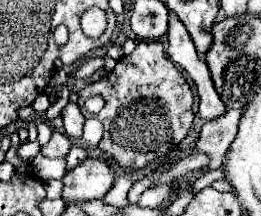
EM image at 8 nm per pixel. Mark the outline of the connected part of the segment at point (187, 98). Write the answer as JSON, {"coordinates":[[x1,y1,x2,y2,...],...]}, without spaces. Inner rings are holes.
{"coordinates":[[138,41,136,49,122,57,116,67,98,83,86,85,78,93,78,105,86,119,96,117,104,125,104,137,98,149,124,169,144,169,146,165,166,157,192,127,194,95,186,77,164,53,160,41],[90,95,102,95,106,105,100,113,88,113,84,101]]}

